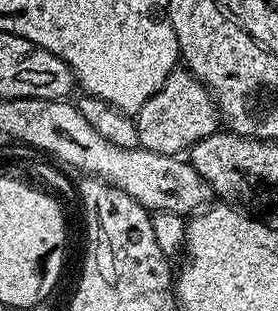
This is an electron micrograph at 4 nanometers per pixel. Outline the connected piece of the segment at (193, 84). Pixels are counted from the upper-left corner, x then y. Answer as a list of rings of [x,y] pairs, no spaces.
[[[184,68],[175,69],[167,76],[163,88],[137,111],[135,121],[139,140],[136,147],[154,155],[190,159],[198,143],[219,130],[217,118],[217,104],[205,83]]]

